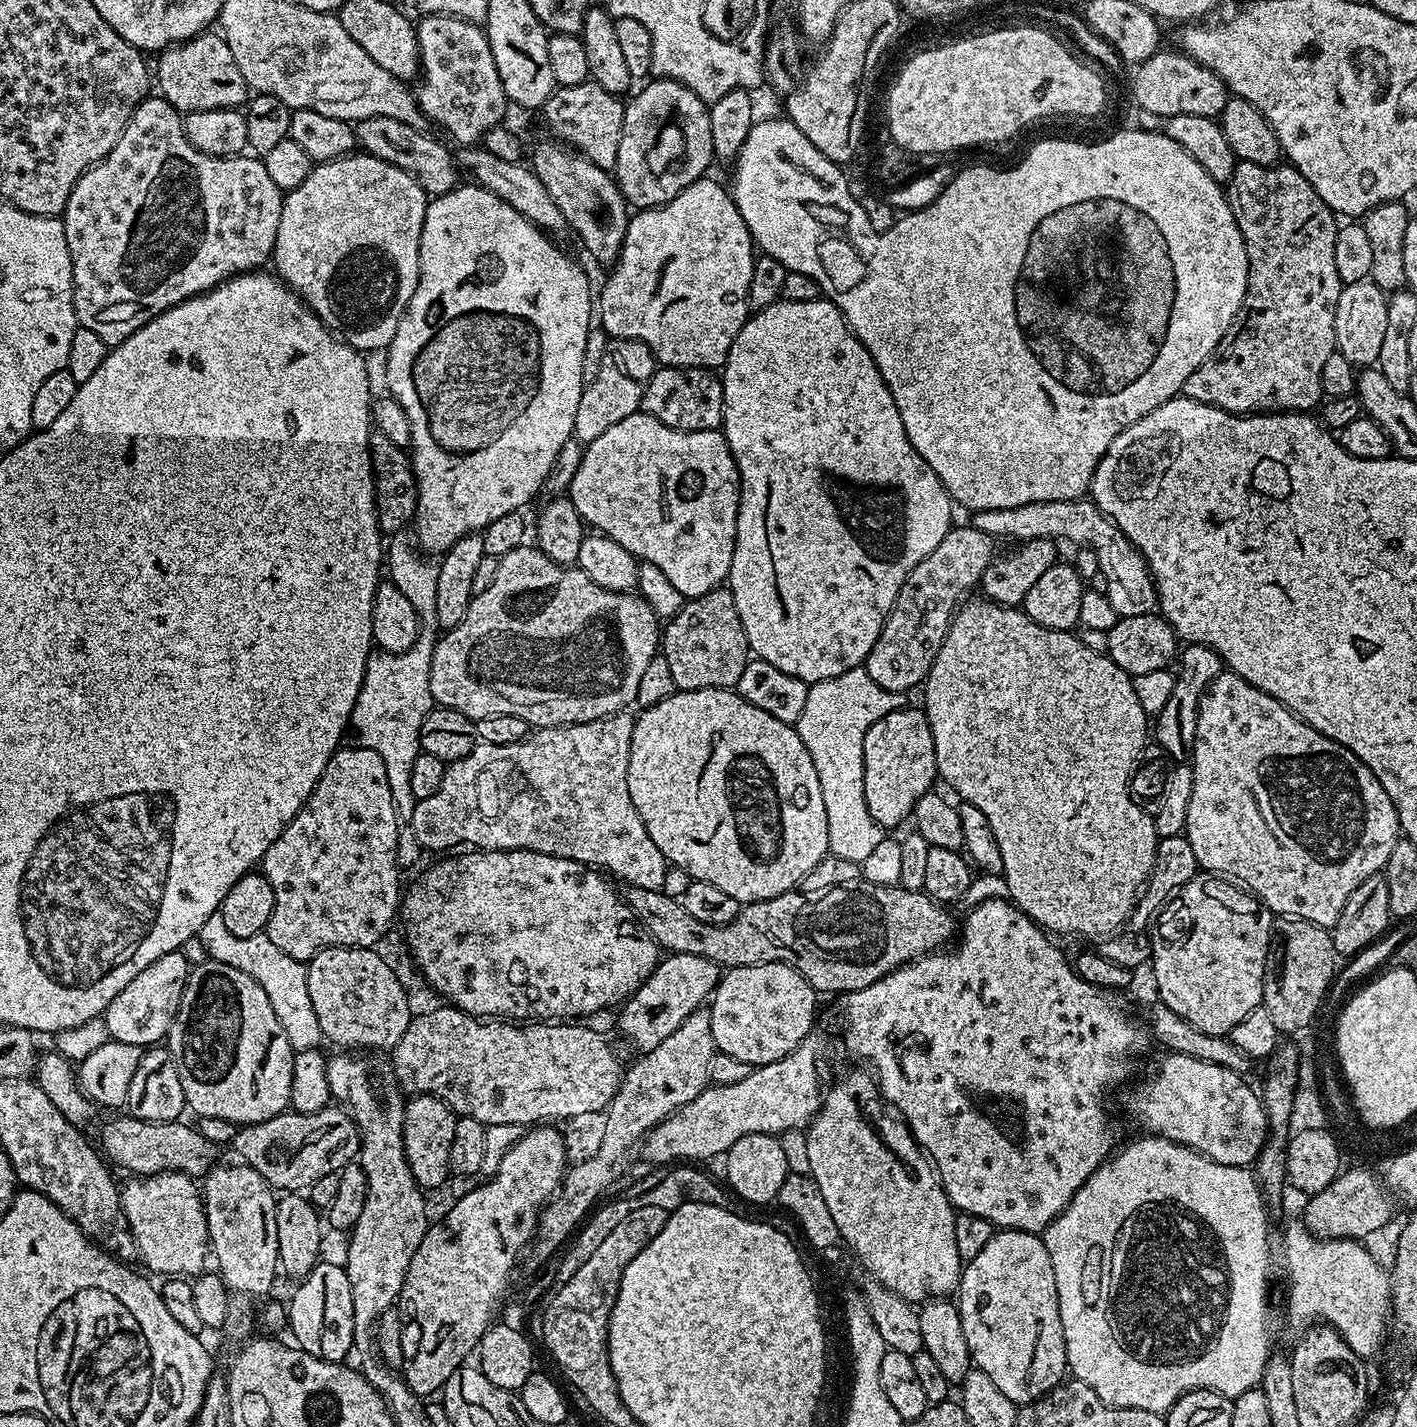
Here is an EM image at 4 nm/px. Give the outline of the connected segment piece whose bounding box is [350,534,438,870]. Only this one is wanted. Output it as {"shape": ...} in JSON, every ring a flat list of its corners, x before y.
{"shape":[[400,534,391,545,387,545,389,557,400,556,400,577,398,583,402,594,410,598,410,606,420,619,420,633,405,652,373,651,366,662,366,674,362,678,362,690,354,702,350,721,350,740,353,745,374,750,384,760,386,778,390,782,392,801,396,807,398,824,398,846,396,847,396,867,401,870,412,868,420,860,422,849,418,838,414,838,412,815,417,800,410,790,410,770,414,758,420,753,420,727,424,719,432,713,434,701,430,694,430,662,438,639,438,625,434,610,438,590,438,564,429,558,415,543]]}

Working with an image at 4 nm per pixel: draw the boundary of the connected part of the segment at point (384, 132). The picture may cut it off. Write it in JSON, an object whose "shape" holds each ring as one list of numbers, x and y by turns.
{"shape":[[366,118,355,121,356,143,367,155,382,158,382,162,390,162,402,170,406,170,423,186,429,197,441,196,457,187,456,172,458,165,453,153,440,140,427,136,427,131,406,126,406,122,398,122,395,118]]}

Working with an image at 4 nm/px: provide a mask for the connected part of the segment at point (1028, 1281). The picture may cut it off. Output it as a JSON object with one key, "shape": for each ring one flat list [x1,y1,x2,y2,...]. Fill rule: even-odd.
{"shape":[[1011,1230,993,1231,990,1242,978,1253,978,1258,967,1261,960,1273,960,1287,958,1289,958,1307,962,1318,962,1330,966,1334,966,1346,972,1351,972,1363,980,1368,994,1381,994,1386,1006,1394,1017,1406,1031,1404,1033,1400,1039,1400,1041,1396,1048,1395,1053,1388,1059,1386,1068,1372,1068,1359,1066,1358,1066,1342,1062,1330,1062,1318,1058,1310,1058,1290,1054,1282,1054,1266,1050,1266,1050,1254,1046,1250,1043,1239,1034,1232,1013,1232]]}

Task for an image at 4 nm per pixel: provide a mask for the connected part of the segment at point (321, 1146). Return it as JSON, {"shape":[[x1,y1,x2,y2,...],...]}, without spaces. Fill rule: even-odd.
{"shape":[[329,1106,314,1114,285,1110,257,1124,243,1125,232,1139,231,1147,273,1189,296,1194,311,1188,318,1178,326,1178,326,1174,339,1172,353,1163,360,1150,360,1130,340,1106]]}

